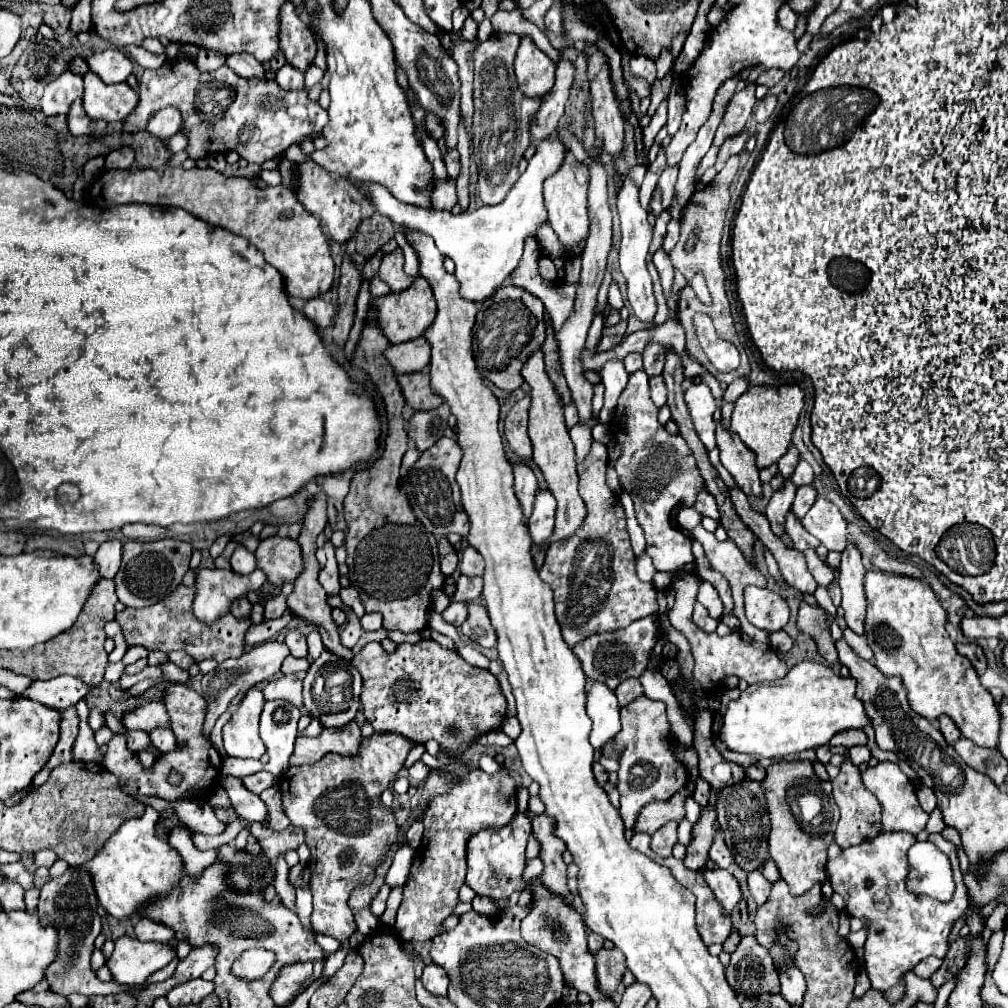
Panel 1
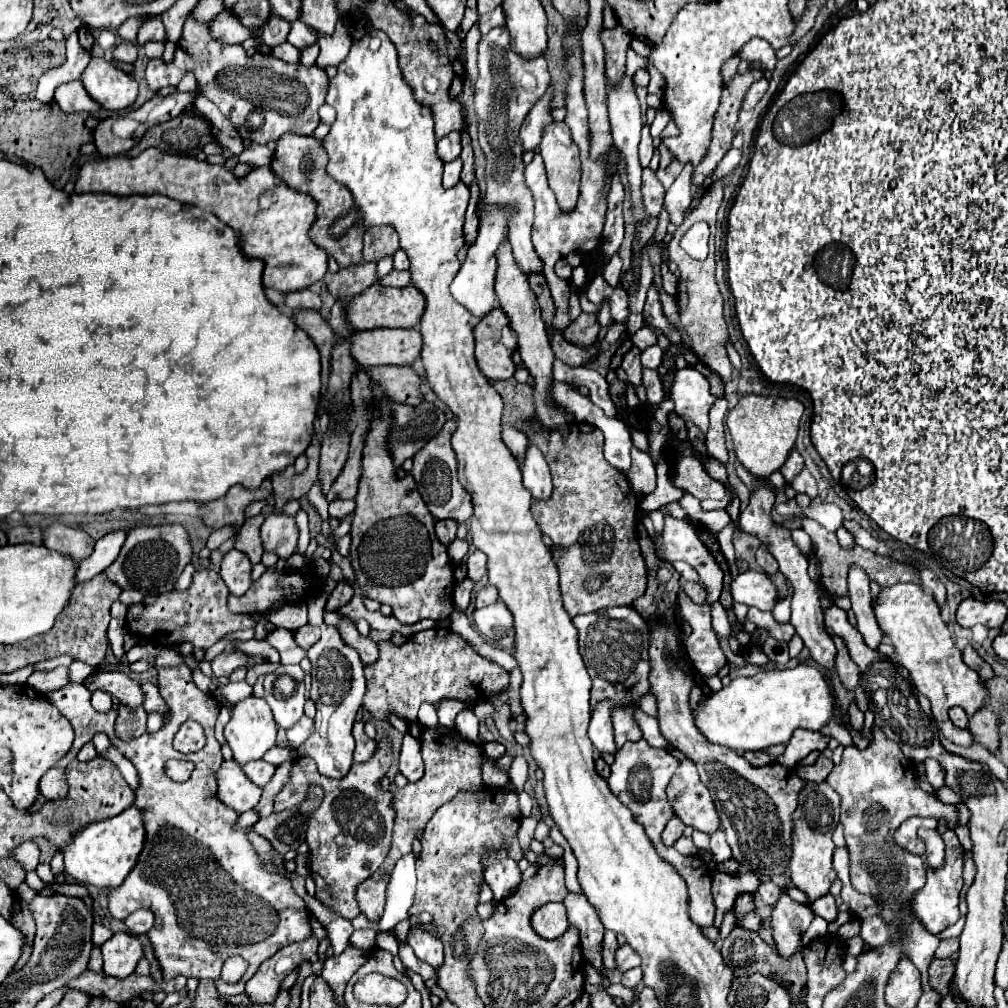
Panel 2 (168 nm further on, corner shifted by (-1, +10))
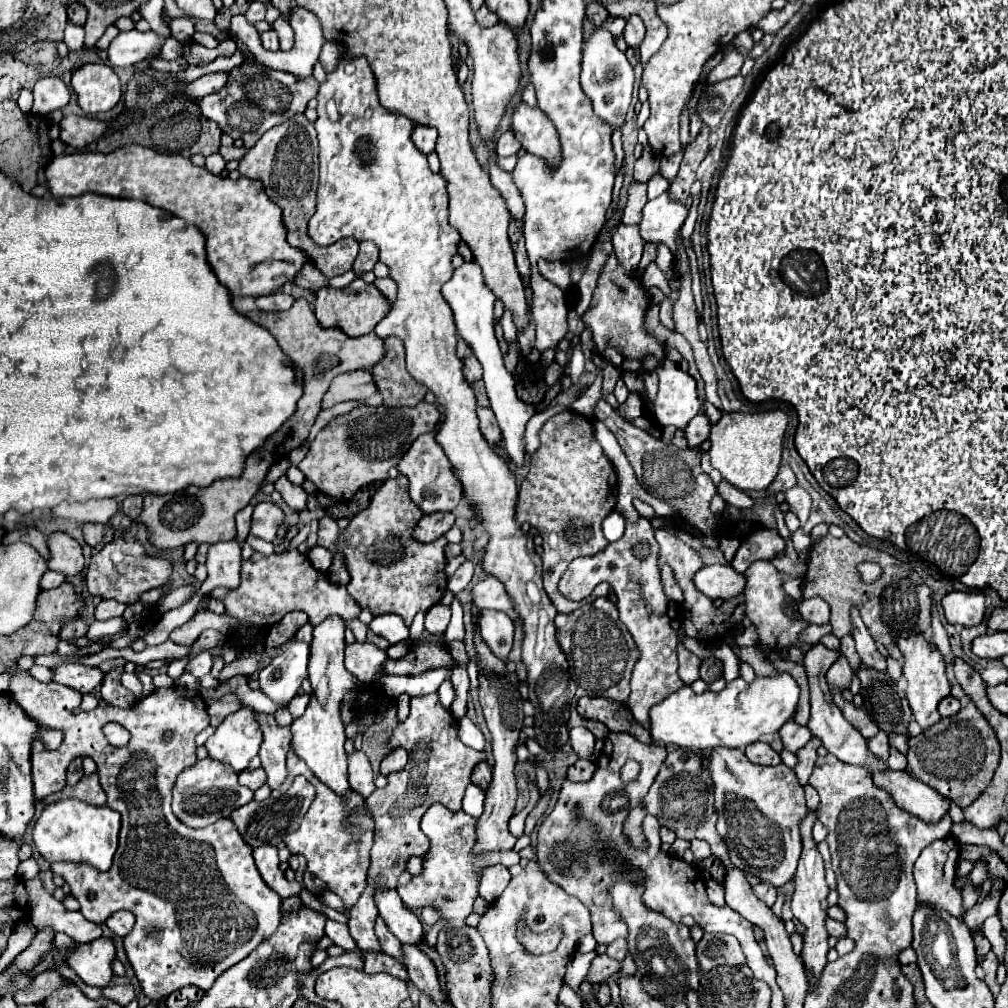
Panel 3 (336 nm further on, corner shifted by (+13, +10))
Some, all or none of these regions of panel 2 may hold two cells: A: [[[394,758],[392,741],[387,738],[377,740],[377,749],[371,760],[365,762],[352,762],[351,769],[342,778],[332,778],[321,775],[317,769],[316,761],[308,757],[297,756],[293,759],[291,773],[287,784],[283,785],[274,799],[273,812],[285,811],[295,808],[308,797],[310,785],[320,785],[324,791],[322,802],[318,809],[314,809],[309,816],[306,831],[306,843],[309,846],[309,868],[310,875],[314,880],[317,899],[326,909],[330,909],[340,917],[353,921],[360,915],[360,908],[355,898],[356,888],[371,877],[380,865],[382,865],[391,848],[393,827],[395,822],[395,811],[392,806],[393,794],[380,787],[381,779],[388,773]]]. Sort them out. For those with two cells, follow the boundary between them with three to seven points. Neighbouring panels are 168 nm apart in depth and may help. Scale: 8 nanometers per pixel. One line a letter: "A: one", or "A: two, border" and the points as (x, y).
A: one

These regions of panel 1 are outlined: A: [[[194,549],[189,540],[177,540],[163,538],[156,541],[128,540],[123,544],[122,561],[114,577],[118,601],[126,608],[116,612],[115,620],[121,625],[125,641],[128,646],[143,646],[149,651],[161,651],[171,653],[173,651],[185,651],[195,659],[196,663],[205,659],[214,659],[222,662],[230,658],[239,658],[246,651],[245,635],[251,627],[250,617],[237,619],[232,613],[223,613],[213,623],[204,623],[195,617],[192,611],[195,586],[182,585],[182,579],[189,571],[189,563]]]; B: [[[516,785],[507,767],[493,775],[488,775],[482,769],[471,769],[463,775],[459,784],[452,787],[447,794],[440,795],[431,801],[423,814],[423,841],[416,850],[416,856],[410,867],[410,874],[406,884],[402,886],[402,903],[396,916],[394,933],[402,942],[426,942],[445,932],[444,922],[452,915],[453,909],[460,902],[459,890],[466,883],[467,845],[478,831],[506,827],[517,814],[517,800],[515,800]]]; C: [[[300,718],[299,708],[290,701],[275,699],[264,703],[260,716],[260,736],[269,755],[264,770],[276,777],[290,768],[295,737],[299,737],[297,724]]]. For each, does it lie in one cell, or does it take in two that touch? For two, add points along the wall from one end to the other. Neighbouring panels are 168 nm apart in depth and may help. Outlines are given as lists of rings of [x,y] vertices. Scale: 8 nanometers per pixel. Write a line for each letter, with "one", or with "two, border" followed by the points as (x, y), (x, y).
A: two, border (181, 585), (179, 584), (166, 597), (150, 605), (126, 607)
B: one
C: one

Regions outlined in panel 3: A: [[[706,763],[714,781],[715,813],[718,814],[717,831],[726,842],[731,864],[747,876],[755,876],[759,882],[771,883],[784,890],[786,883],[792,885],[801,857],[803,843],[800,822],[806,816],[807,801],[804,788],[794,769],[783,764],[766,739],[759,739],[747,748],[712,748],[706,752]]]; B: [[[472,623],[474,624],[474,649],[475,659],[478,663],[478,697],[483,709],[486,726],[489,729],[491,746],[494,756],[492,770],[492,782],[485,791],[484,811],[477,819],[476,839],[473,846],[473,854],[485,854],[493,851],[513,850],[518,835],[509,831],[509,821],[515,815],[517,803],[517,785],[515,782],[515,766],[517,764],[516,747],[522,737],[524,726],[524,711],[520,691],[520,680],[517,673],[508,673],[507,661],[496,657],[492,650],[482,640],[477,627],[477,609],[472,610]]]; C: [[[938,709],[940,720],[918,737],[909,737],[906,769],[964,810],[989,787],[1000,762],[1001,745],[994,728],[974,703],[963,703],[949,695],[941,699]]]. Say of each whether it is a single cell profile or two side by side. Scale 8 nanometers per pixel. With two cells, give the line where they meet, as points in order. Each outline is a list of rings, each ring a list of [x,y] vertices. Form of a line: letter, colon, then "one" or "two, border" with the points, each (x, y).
A: two, border (745, 748), (744, 754), (752, 762), (764, 765), (782, 763)
B: one
C: two, border (962, 702), (952, 716), (941, 718)

